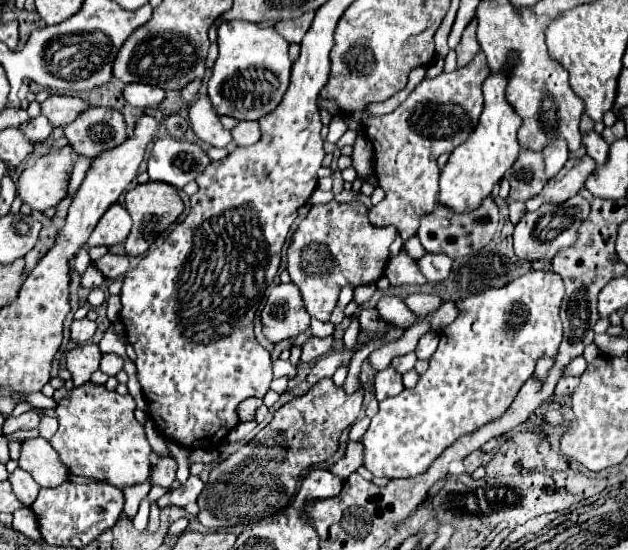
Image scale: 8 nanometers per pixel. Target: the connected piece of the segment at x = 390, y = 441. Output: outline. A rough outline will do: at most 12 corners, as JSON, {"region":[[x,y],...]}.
{"region":[[564,282],[456,302],[414,388],[380,402],[364,466],[422,474],[502,416],[562,342]]}

